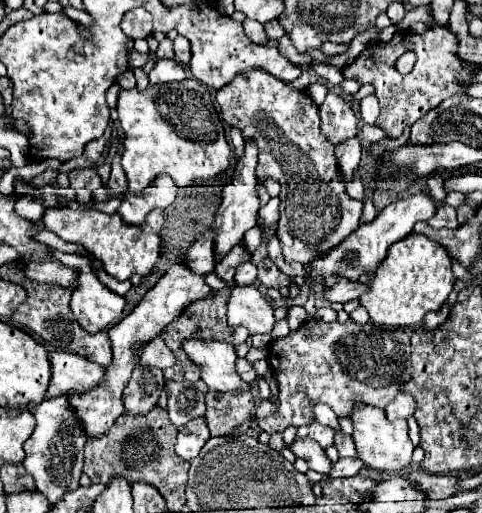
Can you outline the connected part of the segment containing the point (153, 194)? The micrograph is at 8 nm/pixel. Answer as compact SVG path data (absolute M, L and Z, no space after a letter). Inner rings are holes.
M159 176L149 190L143 190L139 194L127 194L123 204L119 206L117 214L121 214L121 218L127 224L141 226L149 212L153 212L157 208L165 210L167 206L173 204L175 196L177 196L177 186L175 186L173 178Z

